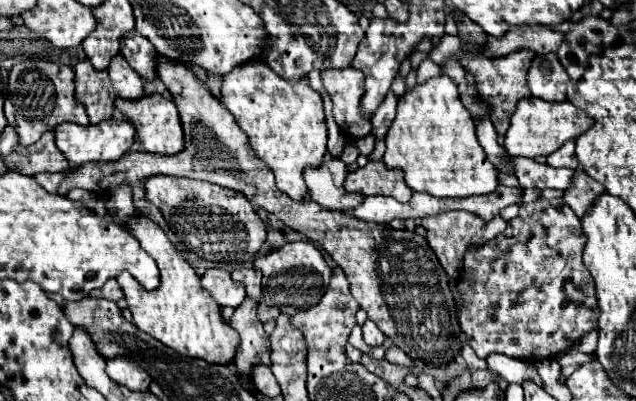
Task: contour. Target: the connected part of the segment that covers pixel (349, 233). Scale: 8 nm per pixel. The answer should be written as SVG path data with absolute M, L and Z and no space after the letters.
M159 58L157 70L179 108L185 130L185 150L165 158L149 152L129 152L119 162L87 162L65 174L57 194L67 196L73 188L105 194L121 184L133 184L151 176L185 176L243 192L251 204L275 214L285 226L305 234L313 244L323 248L337 266L343 268L359 306L411 360L421 360L429 366L447 366L461 352L457 302L449 290L449 276L423 236L393 230L383 224L369 224L345 212L329 212L311 200L291 200L275 186L273 172L255 156L247 134L237 126L229 110L211 96L191 70L165 58Z

